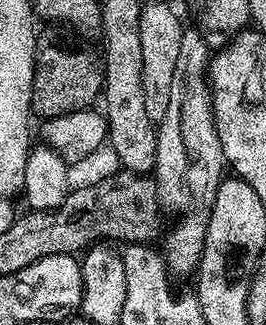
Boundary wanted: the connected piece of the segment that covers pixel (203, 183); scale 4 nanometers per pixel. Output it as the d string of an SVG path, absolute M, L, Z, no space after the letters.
M186 29L181 35L179 44L179 57L175 63L175 72L171 79L171 97L167 107L167 116L156 127L157 132L157 160L155 167L155 181L157 184L157 199L161 202L162 211L178 214L174 220L173 227L164 235L165 250L163 259L169 267L170 275L177 274L192 275L201 262L203 244L207 236L207 224L211 204L215 202L215 192L219 188L223 175L227 170L225 153L219 140L217 124L213 121L213 96L209 92L209 80L207 71L211 49L205 43L204 33L196 34L195 31Z

